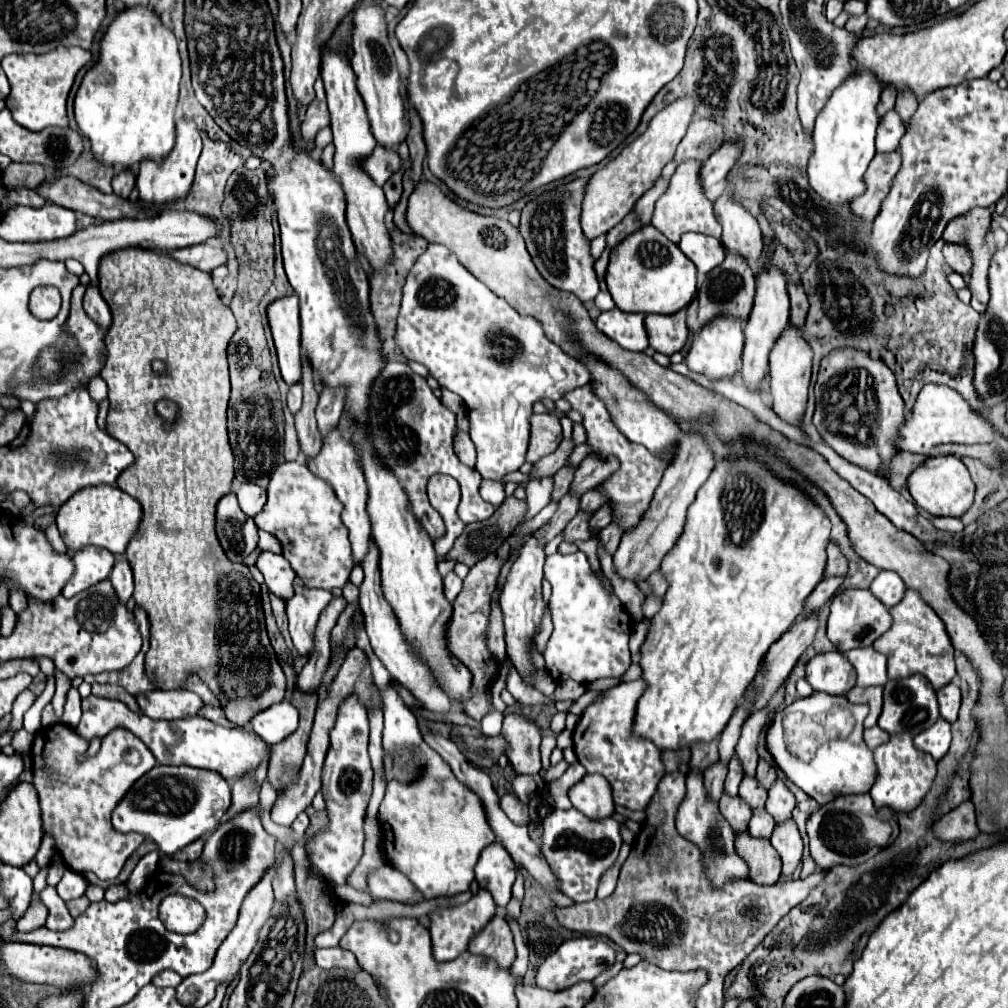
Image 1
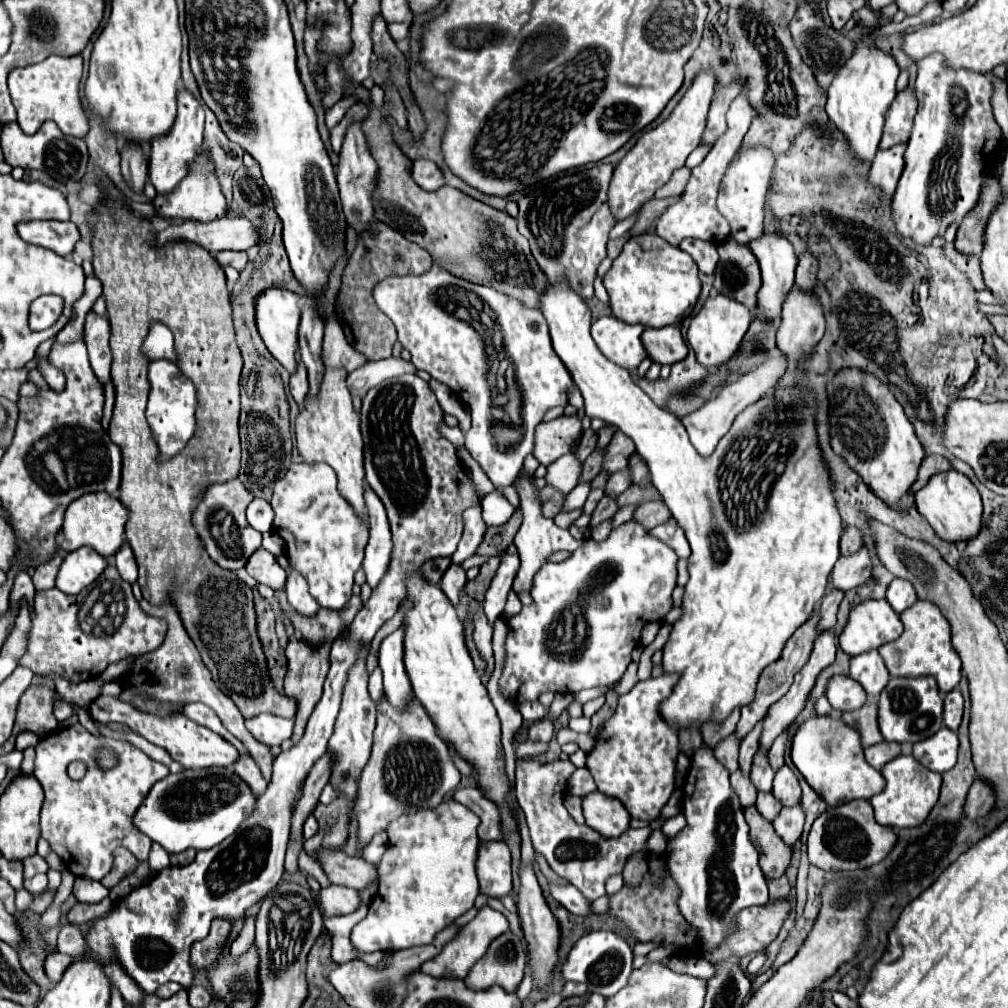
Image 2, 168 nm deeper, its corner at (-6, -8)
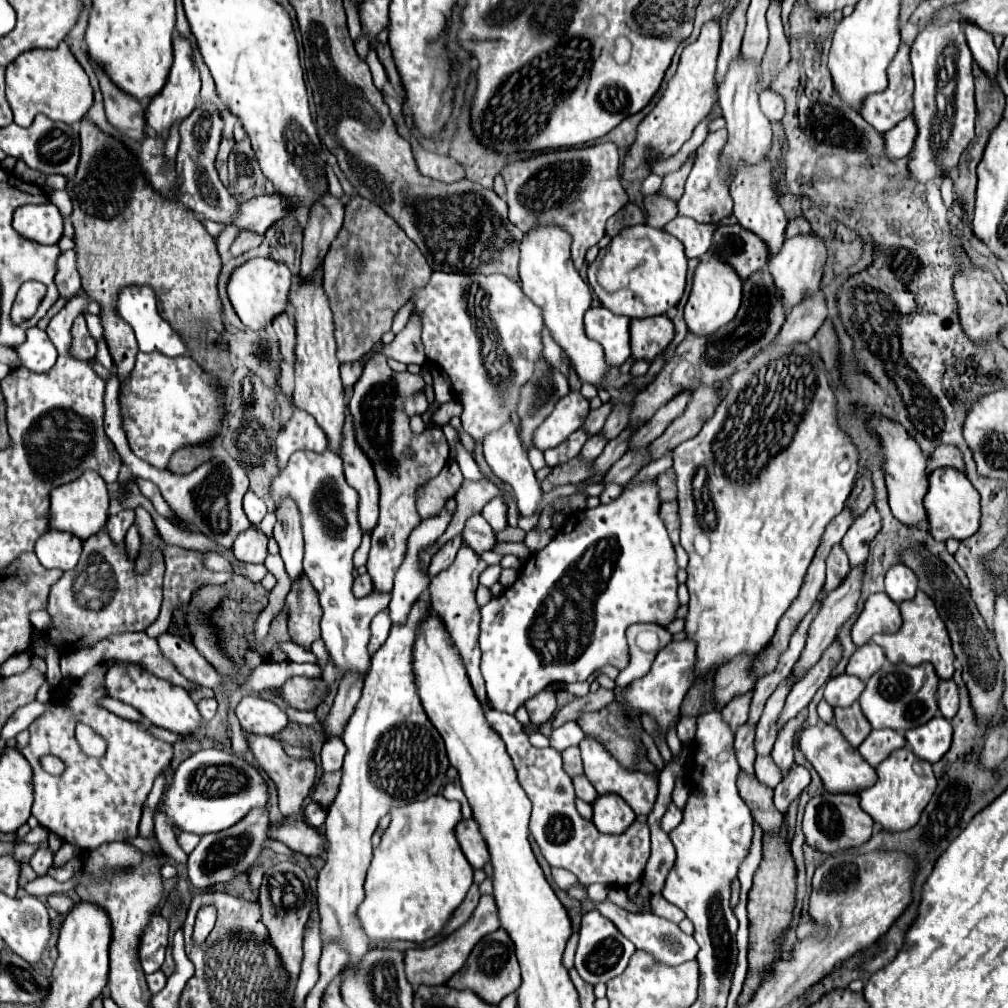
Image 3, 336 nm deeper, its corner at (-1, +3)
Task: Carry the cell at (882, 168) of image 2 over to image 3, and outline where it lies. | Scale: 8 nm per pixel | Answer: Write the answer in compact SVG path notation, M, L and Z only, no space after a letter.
M913 117L903 119L891 131L887 131L883 135L883 139L885 139L885 155L889 157L889 161L899 161L899 159L907 157L913 147L915 135L917 135L917 131L913 125Z

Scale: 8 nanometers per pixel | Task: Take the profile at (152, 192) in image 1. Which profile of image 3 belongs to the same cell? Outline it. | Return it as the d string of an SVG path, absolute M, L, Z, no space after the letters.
M175 37L173 41L173 67L169 71L169 81L165 83L165 89L161 91L161 97L153 97L153 101L149 103L147 111L145 111L145 119L147 119L147 127L151 133L155 133L159 139L167 137L167 131L177 123L187 119L193 109L199 103L199 91L201 91L201 81L199 81L199 71L195 69L193 61L191 61L191 47L183 37Z

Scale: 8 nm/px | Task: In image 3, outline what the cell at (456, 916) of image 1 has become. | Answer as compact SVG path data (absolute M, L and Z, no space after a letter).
M483 895L479 905L475 907L473 915L469 917L469 921L465 925L461 925L461 929L457 929L455 933L451 933L447 939L443 939L441 943L437 943L435 947L417 947L417 949L407 949L405 951L405 971L407 971L407 977L409 977L409 983L413 985L413 989L417 985L441 985L441 983L447 983L449 977L453 973L457 973L471 949L475 947L475 943L485 937L487 933L499 929L501 923L499 923L499 915L497 915L497 903L495 903L495 897L493 895Z

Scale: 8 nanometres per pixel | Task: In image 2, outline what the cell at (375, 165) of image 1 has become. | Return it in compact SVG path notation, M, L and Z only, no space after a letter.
M414 160L412 178L424 190L438 190L444 186L444 174L432 160Z

